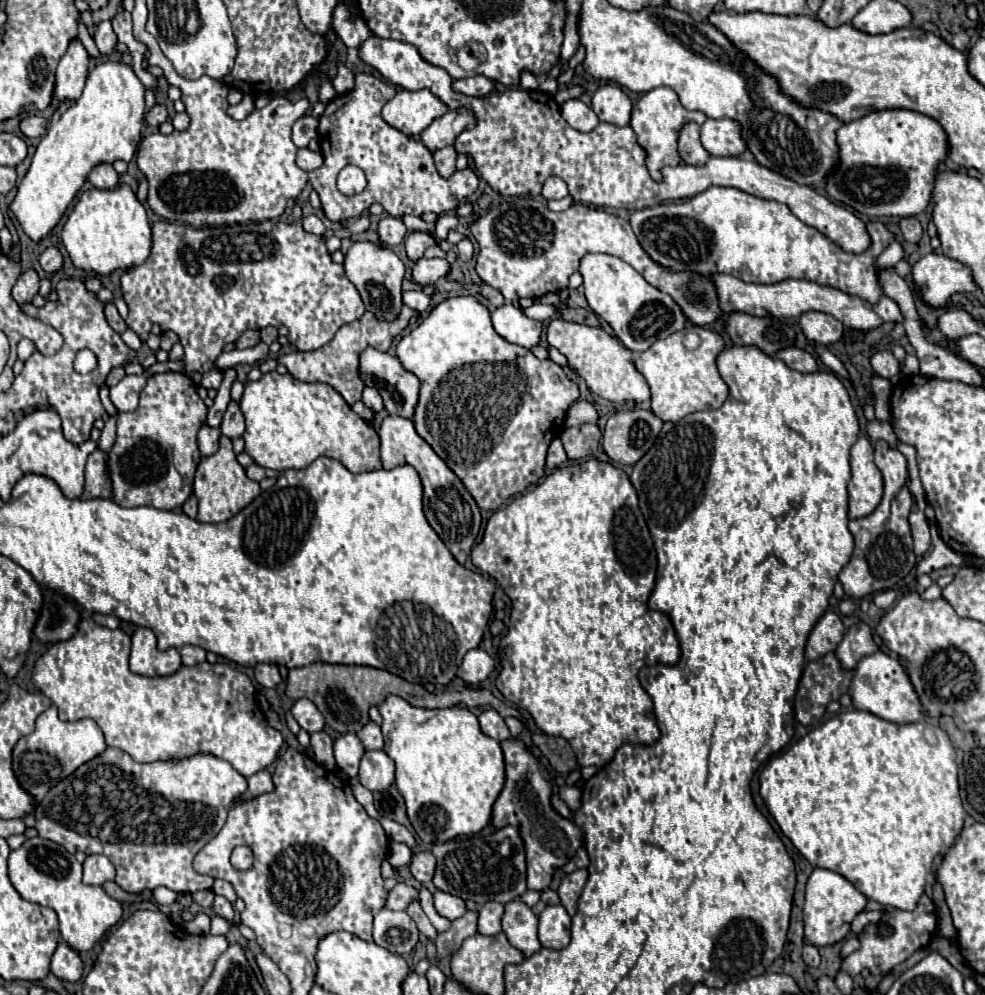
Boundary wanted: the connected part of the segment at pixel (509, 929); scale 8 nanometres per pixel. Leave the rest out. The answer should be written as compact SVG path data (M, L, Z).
M520 900L508 902L502 918L502 930L508 942L518 948L524 958L530 958L542 944L538 940L538 918L536 914Z

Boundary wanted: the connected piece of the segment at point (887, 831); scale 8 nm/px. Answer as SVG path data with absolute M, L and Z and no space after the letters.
M846 710L846 712L836 714L832 720L824 722L822 726L814 728L812 732L808 732L800 742L796 742L784 754L770 760L766 764L766 768L762 770L762 774L760 774L760 794L766 802L772 818L778 822L780 830L792 840L792 844L798 848L798 852L812 866L828 868L828 870L834 870L834 872L842 874L866 898L876 900L882 906L894 906L894 908L900 908L900 910L914 910L916 904L918 904L918 898L924 894L926 878L932 870L934 856L948 850L954 844L954 840L960 834L962 824L964 824L967 816L964 808L962 808L962 800L960 800L960 792L958 792L958 772L956 772L954 756L956 756L956 752L954 752L954 746L948 740L948 734L942 728L926 722L924 718L920 718L918 722L912 722L912 724L894 724L894 722L878 718L870 712Z

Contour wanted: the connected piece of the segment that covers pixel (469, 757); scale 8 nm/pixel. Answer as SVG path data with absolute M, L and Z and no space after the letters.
M386 696L382 704L378 704L380 716L382 716L382 734L384 734L384 752L394 760L396 764L396 786L398 792L402 794L404 802L406 802L406 812L408 812L408 820L414 826L416 834L420 836L420 840L424 844L434 844L434 842L448 842L456 836L464 836L464 834L476 834L480 832L484 826L490 824L490 814L492 814L492 804L496 802L502 786L504 786L504 756L502 756L502 748L494 738L488 738L480 726L478 726L478 718L466 708L466 706L450 706L450 708L416 708L410 702L406 702L400 696Z

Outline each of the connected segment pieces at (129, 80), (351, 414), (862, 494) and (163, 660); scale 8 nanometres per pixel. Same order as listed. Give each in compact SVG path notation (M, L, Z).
M108 60L100 62L88 74L84 92L78 100L64 100L58 104L50 128L42 136L30 170L22 178L18 194L10 206L24 232L34 242L42 240L58 224L98 162L130 162L142 140L144 94L144 84L128 64Z
M268 372L256 382L246 382L240 410L246 420L244 452L262 468L304 470L320 456L340 460L354 474L382 468L376 430L330 384L302 382L292 374Z
M860 436L852 446L850 454L852 480L848 484L850 510L848 516L862 518L868 516L882 500L882 474L874 464L874 448L866 436Z
M138 628L132 634L132 652L130 652L130 670L142 676L168 676L182 666L180 654L176 648L160 652L156 648L156 636L150 628Z

